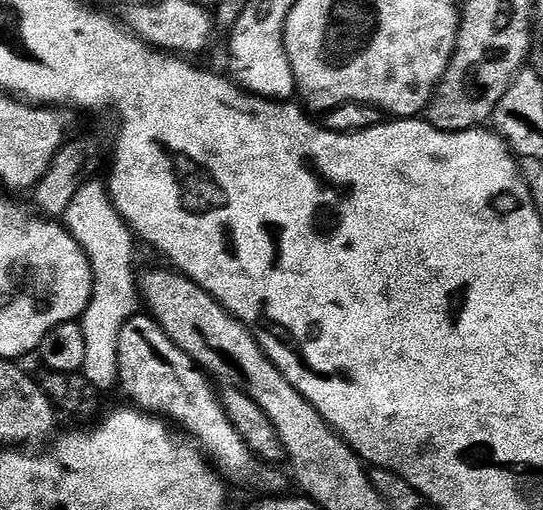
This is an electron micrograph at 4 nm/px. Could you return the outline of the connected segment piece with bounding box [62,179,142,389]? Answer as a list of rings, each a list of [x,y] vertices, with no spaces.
[[[89,179],[84,183],[78,194],[74,194],[74,202],[70,202],[62,220],[78,246],[82,246],[88,255],[92,267],[92,297],[88,309],[78,321],[82,326],[82,334],[86,337],[86,362],[82,374],[93,389],[115,389],[120,379],[118,346],[122,328],[131,316],[137,315],[142,304],[138,291],[138,271],[136,272],[137,241],[132,229],[118,214],[114,202],[108,197],[107,187],[101,181],[99,184],[98,181]]]

